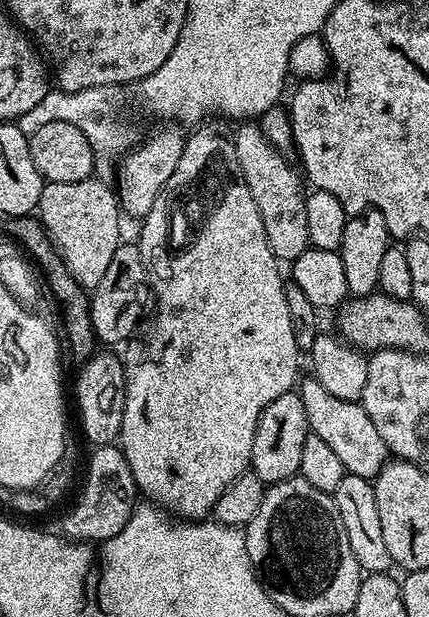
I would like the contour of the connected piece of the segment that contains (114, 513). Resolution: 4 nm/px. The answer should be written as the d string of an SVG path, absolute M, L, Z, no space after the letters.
M118 445L96 446L90 452L92 454L87 462L83 495L80 496L79 503L64 516L62 533L77 542L102 544L107 539L117 536L121 528L125 528L137 505L137 487L133 480L133 472L129 472L129 464Z

